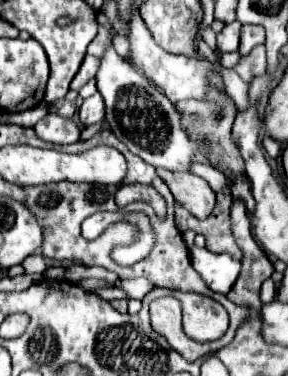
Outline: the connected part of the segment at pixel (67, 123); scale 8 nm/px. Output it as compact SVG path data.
M48 114L34 126L36 134L52 144L72 144L80 140L80 128L72 118L62 118L56 114Z

